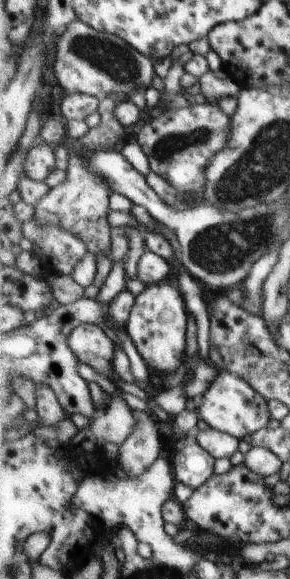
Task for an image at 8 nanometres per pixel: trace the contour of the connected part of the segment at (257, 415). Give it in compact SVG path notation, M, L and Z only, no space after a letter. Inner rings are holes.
M212 344L210 360L218 367L218 378L214 385L204 394L198 402L198 414L211 428L231 433L240 441L244 436L254 436L256 432L267 428L273 418L269 400L257 392L245 379L233 374L222 358L218 347Z

